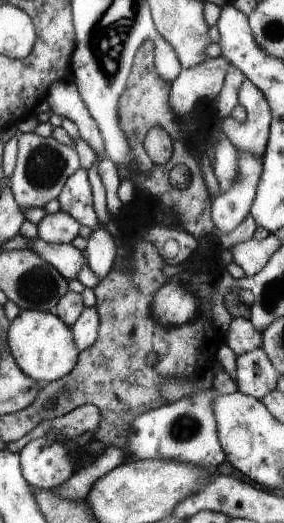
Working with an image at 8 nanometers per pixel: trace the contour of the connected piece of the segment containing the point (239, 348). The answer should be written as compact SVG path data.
M244 316L232 318L228 332L224 332L222 338L224 338L224 344L234 352L234 356L252 352L252 350L260 348L260 344L262 344L262 334L256 332L252 322Z

